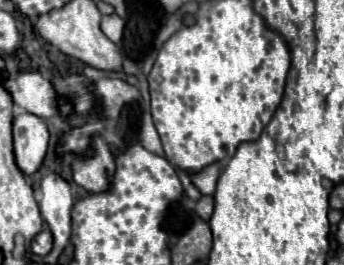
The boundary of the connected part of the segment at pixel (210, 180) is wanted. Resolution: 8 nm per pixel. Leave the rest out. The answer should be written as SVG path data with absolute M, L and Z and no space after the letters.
M212 164L210 168L204 168L202 172L194 174L192 182L196 184L196 188L202 194L214 194L214 184L216 184L216 180L220 176L220 170L222 170L222 164Z

